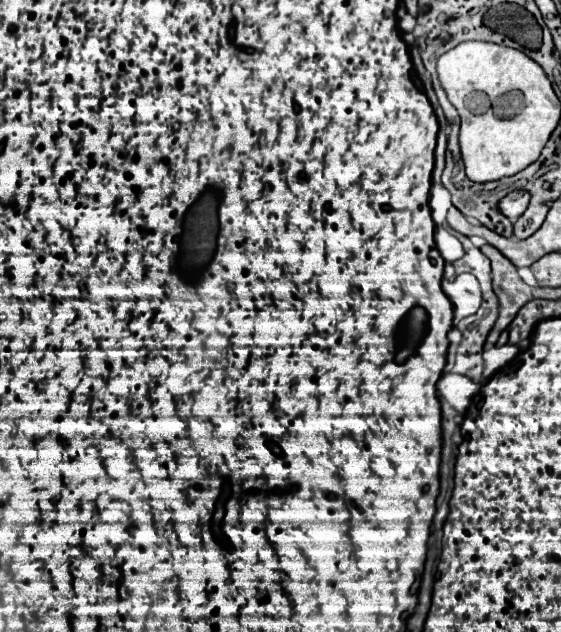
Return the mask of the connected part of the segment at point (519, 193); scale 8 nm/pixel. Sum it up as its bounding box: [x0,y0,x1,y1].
[500,190,530,220]

